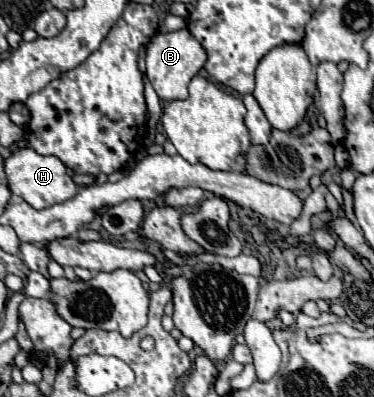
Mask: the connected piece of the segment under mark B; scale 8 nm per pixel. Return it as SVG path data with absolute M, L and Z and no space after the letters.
M187 28L175 30L175 32L157 32L149 46L147 46L147 78L153 84L155 92L163 102L169 100L183 100L187 96L187 84L189 80L205 66L205 48L193 40L191 32Z

